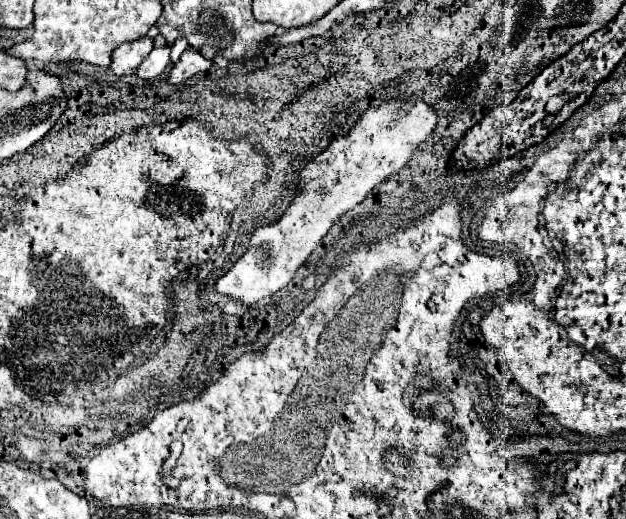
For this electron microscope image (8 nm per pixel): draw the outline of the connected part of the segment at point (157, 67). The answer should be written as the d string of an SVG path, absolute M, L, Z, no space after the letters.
M170 46L154 48L150 56L146 56L146 60L136 70L136 76L140 76L142 80L152 80L164 72L168 62L170 62Z

